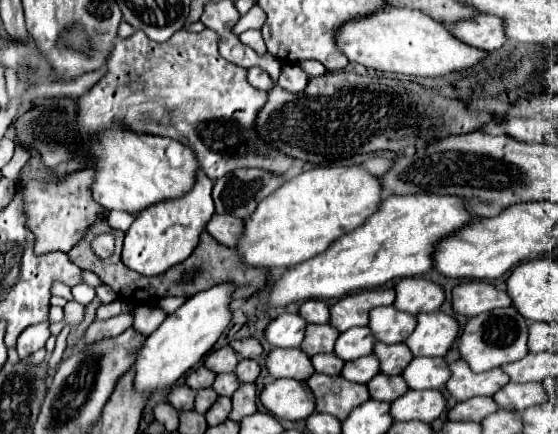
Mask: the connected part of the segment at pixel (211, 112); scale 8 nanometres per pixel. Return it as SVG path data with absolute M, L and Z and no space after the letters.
M208 28L200 34L178 30L166 42L154 42L144 32L134 32L130 38L116 40L116 46L106 62L106 76L102 76L86 94L78 98L80 108L76 128L82 134L96 134L108 128L114 120L120 120L134 132L174 138L194 150L200 168L212 180L218 180L240 168L262 168L276 176L286 176L294 166L294 158L264 142L256 132L256 118L266 104L268 94L246 82L246 68L234 66L220 56L218 40L218 34Z

